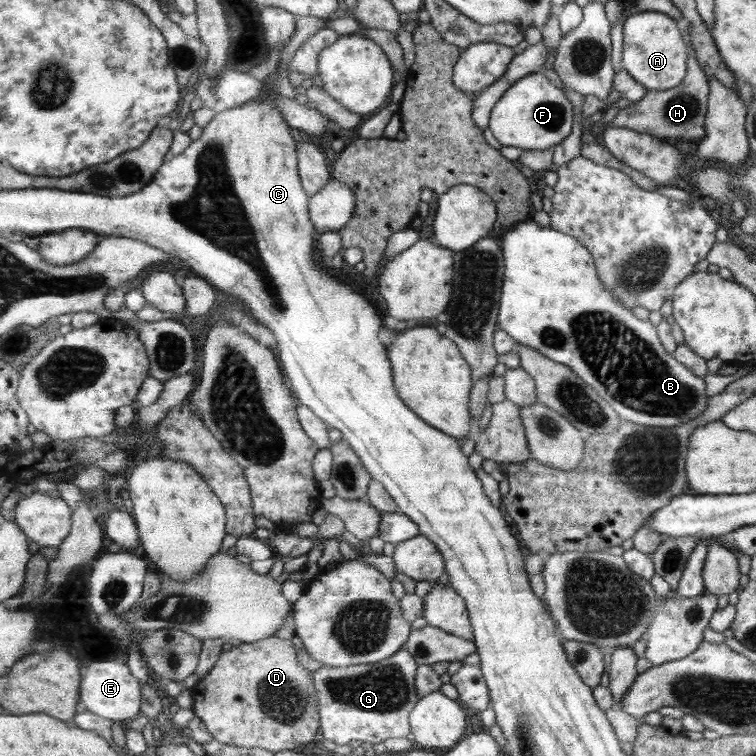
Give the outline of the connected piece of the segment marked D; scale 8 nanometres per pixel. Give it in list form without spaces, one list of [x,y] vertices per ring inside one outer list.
[[[272,636],[257,642],[241,643],[239,646],[232,646],[230,650],[223,651],[220,654],[220,657],[216,660],[214,666],[212,666],[210,672],[200,679],[192,689],[196,699],[192,711],[196,717],[199,717],[204,722],[204,726],[209,730],[210,736],[222,744],[258,747],[275,753],[283,750],[294,750],[299,744],[305,748],[319,738],[319,732],[321,730],[320,716],[318,715],[318,702],[316,702],[317,692],[314,684],[312,684],[312,673],[308,672],[298,663],[296,650],[294,650],[294,644],[292,644],[291,640],[282,640],[282,638]]]

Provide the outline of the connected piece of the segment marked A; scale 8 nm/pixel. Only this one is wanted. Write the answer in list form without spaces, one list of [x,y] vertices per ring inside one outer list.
[[[636,11],[622,21],[622,68],[647,90],[661,91],[678,86],[687,75],[690,46],[677,27],[677,21],[654,11]]]

